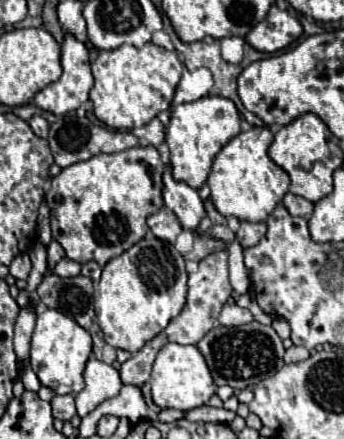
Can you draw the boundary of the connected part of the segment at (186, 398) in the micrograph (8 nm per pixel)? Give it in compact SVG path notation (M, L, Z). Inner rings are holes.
M167 343L165 347L161 347L151 371L151 397L155 405L159 405L161 409L191 411L195 407L207 405L207 401L213 395L215 395L215 383L211 371L195 345Z

